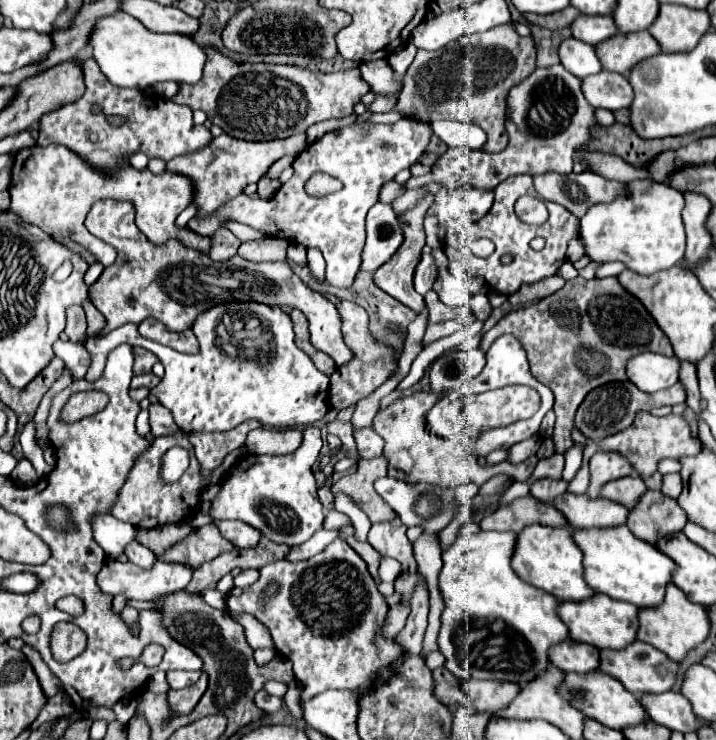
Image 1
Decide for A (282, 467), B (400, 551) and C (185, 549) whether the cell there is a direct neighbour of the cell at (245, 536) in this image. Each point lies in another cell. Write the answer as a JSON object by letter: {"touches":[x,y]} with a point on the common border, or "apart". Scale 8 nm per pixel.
{"A":{"touches":[241,521]},"B":"apart","C":{"touches":[221,535]}}

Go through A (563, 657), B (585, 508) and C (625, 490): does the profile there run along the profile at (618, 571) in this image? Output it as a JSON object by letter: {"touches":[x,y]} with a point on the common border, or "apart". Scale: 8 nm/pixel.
{"A":"apart","B":{"touches":[598,527]},"C":"apart"}

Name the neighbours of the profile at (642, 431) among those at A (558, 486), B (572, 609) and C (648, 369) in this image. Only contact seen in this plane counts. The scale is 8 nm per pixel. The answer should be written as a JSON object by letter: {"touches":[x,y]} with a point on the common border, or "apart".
{"A":"apart","B":"apart","C":"apart"}

